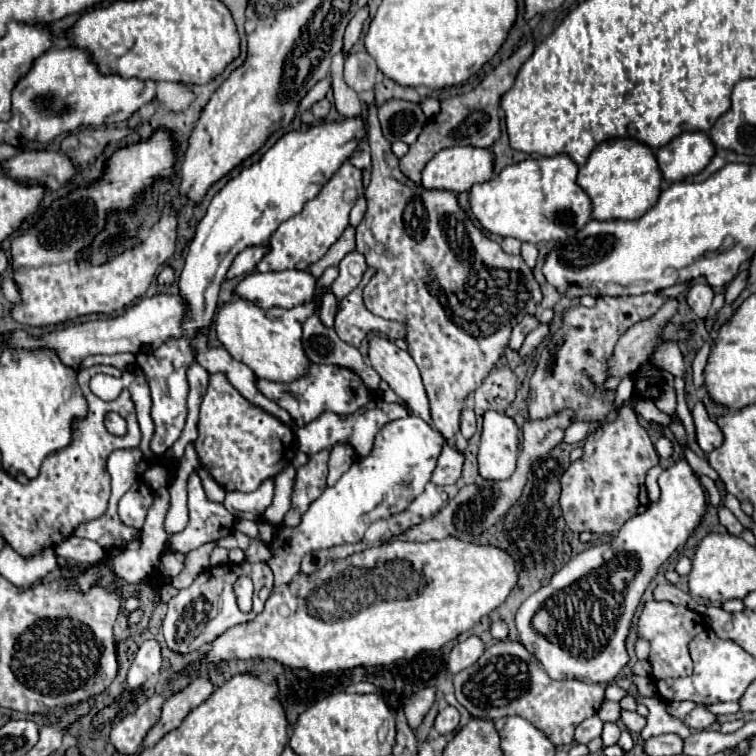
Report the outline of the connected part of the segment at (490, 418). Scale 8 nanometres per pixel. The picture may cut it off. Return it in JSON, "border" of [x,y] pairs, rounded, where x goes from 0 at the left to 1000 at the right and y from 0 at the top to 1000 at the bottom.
{"border":[[[644,544],[634,583],[634,626],[642,634],[673,634],[681,623],[687,583],[684,562],[673,549]]]}

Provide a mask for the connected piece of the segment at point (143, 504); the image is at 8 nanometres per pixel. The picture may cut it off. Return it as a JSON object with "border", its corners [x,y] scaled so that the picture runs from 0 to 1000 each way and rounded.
{"border":[[[184,636],[184,644],[183,642],[173,644],[157,660],[157,668],[155,668],[157,687],[165,689],[165,694],[171,694],[171,697],[187,700],[200,665],[202,665],[200,644],[194,644],[194,639],[189,639],[189,636]]]}

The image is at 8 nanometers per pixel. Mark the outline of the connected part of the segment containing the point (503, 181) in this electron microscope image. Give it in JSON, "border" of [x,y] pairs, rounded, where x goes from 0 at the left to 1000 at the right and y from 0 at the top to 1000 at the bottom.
{"border":[[[753,205],[694,210],[668,221],[655,237],[620,250],[620,274],[628,290],[652,311],[681,313],[697,321],[745,319],[782,292],[782,263],[763,245],[766,221]]]}

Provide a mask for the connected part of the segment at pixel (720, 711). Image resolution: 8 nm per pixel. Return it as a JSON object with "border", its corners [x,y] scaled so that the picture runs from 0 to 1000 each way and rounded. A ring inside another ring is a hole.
{"border":[[[943,930],[943,933],[935,933],[935,938],[946,946],[959,946],[959,943],[975,943],[978,933],[975,930]]]}

